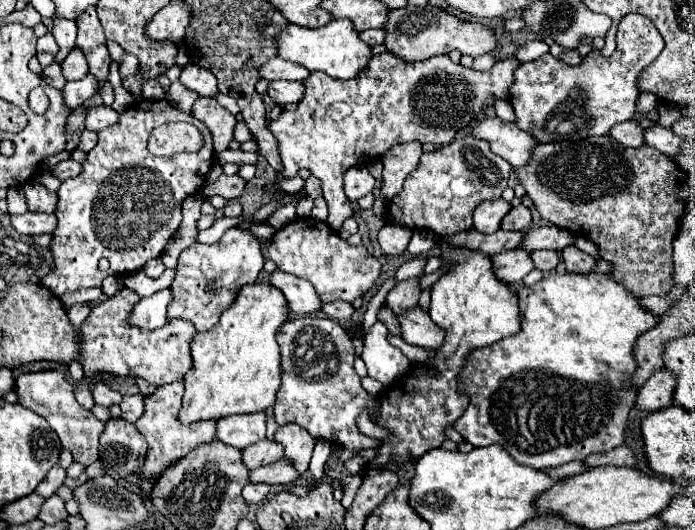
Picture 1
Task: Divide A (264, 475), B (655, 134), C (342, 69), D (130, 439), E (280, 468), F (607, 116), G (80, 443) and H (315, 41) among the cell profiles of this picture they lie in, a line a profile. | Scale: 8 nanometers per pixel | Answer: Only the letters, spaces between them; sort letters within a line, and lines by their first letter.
A E
B
C H
D
F
G

